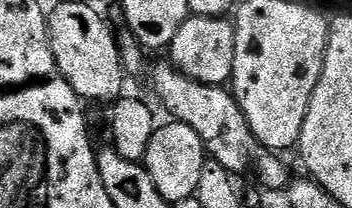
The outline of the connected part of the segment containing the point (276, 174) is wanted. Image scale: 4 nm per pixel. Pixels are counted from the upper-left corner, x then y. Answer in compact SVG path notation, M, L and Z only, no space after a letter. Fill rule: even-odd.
M167 62L155 72L155 92L164 110L171 115L168 117L197 130L208 157L214 163L222 165L232 174L247 172L252 168L264 189L282 192L290 185L293 173L287 169L284 157L260 144L241 106L235 101L234 92L223 86L197 82Z

